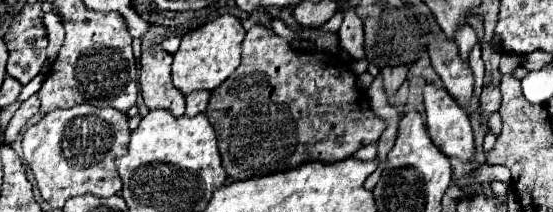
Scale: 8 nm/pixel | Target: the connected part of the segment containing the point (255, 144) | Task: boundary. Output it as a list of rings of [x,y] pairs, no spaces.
[[[259,25],[247,31],[241,43],[241,63],[215,91],[211,91],[205,115],[217,133],[221,161],[233,181],[289,171],[307,161],[343,161],[357,149],[375,143],[385,129],[385,123],[373,115],[365,91],[361,95],[361,89],[357,89],[355,75],[347,65],[341,65],[337,57],[327,53],[297,53],[289,49],[283,37]]]

